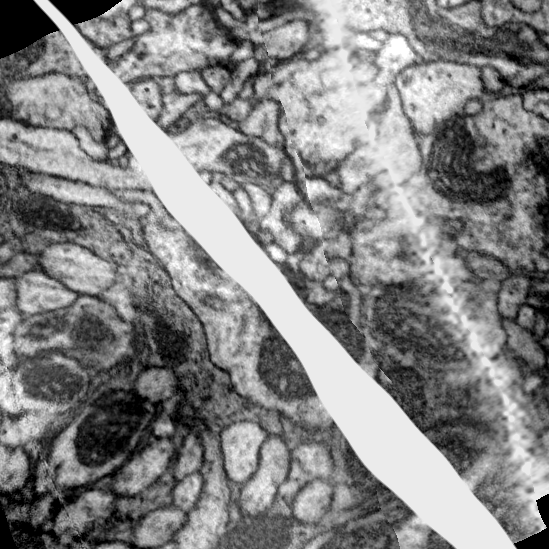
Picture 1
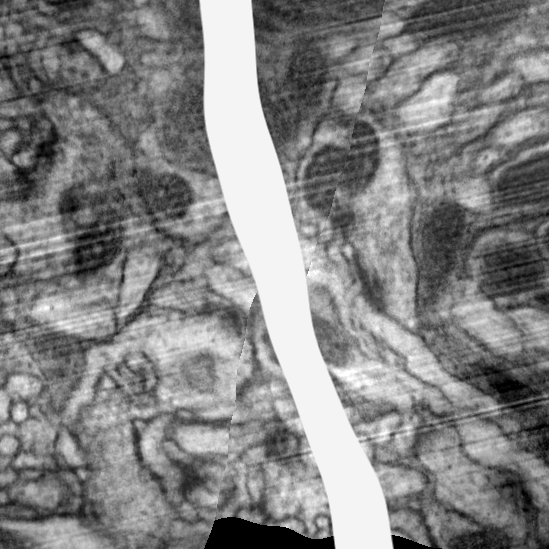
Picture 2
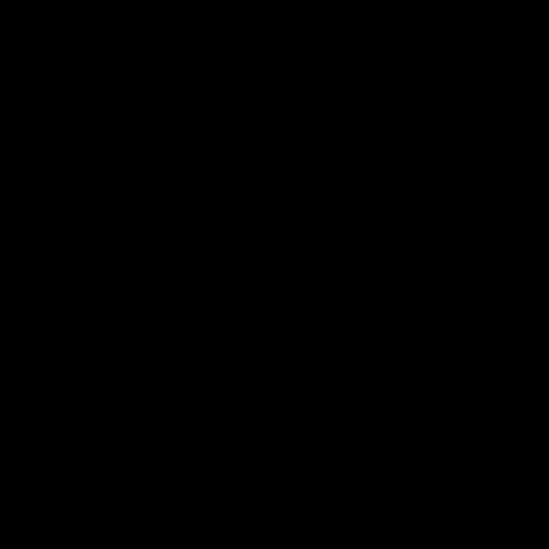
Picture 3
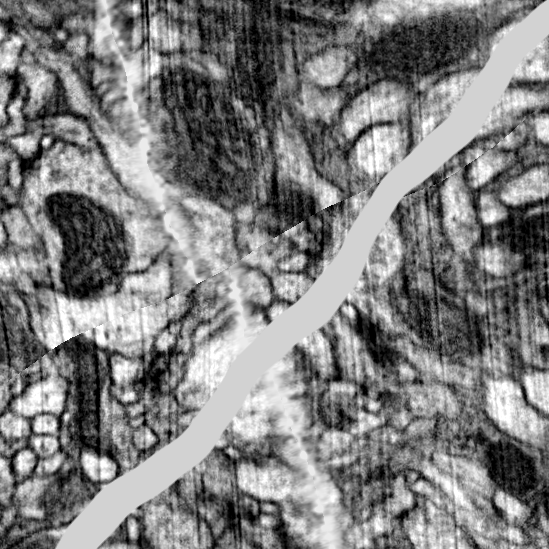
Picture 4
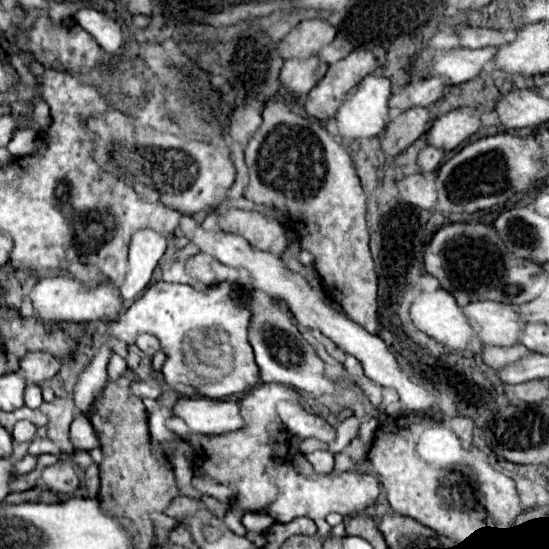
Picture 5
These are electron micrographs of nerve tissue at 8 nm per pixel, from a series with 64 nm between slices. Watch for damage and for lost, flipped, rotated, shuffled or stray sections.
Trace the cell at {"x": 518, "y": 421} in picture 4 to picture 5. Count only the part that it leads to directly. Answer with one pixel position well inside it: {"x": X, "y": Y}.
{"x": 436, "y": 313}

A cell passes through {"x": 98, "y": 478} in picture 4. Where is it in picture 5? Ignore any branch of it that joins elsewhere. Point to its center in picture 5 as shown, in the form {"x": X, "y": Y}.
{"x": 83, "y": 437}

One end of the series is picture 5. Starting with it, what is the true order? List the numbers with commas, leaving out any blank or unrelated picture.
5, 2, 1, 4

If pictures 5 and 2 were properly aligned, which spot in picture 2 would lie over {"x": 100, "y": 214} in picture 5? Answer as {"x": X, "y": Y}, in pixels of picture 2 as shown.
{"x": 100, "y": 233}

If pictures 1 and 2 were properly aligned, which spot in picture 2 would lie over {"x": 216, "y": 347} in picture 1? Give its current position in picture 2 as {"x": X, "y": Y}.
{"x": 407, "y": 202}

